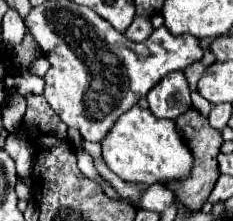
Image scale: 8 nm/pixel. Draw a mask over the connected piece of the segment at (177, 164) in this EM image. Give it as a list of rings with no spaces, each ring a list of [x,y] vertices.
[[[138,105],[116,121],[112,133],[102,141],[102,155],[106,165],[124,181],[148,185],[184,181],[190,175],[194,161],[188,143],[176,131],[176,123],[172,119],[158,119],[150,109],[140,109]]]

